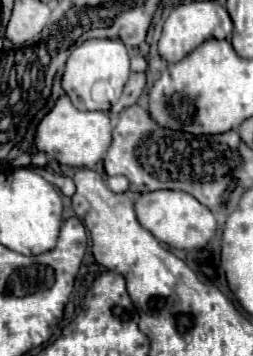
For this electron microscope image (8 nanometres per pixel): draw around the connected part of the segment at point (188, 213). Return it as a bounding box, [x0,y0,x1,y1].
[134,190,216,250]

